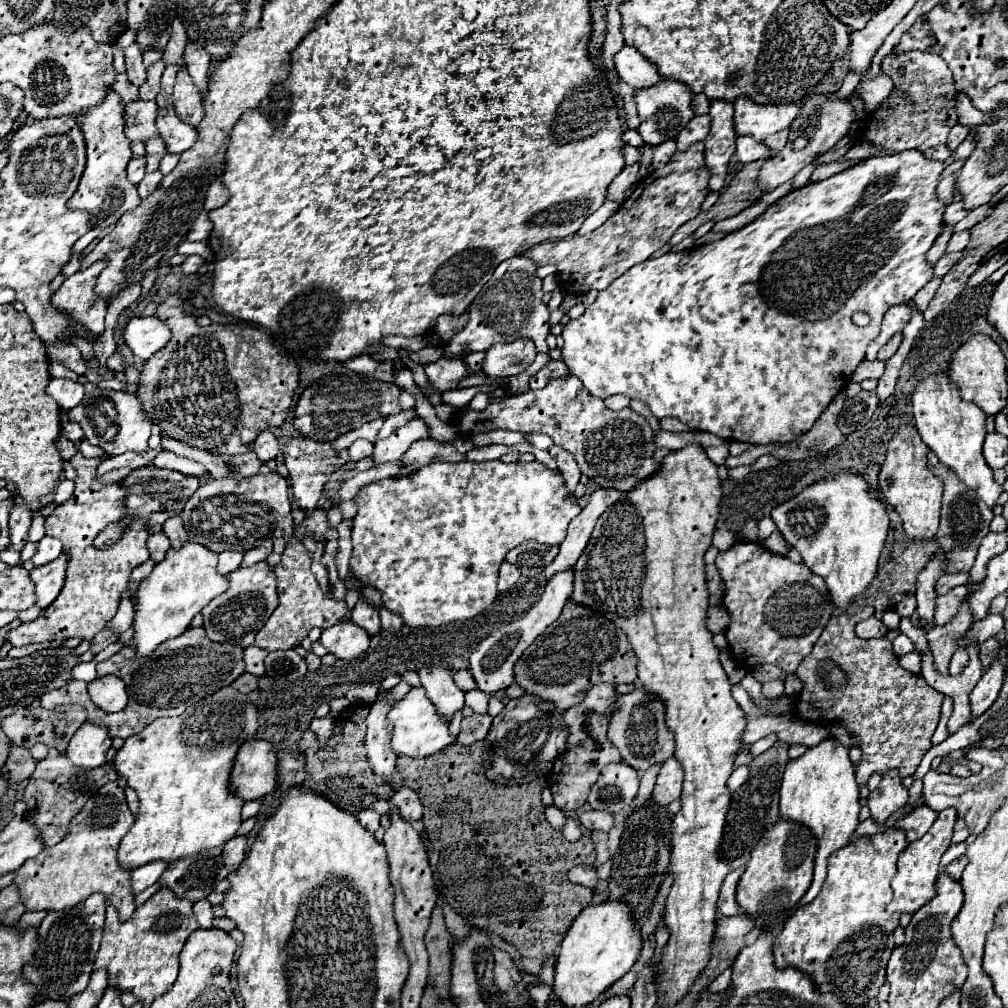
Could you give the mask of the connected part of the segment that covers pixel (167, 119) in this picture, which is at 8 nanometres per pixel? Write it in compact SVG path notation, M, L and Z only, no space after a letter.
M182 63L170 64L166 66L166 71L162 75L162 89L156 97L158 103L158 133L162 133L162 139L168 145L168 153L184 153L190 149L196 141L196 129L186 125L184 121L178 121L174 105L172 105L172 87L176 81L176 75Z

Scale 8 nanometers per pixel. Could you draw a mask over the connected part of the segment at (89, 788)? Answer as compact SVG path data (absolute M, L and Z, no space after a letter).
M50 749L48 757L44 761L36 763L36 771L32 773L32 777L28 781L22 801L26 801L26 805L28 805L26 817L32 819L42 833L44 847L54 847L56 843L62 841L62 837L66 837L70 821L78 815L78 811L84 807L84 803L94 793L98 793L98 789L102 785L106 785L110 779L112 781L118 779L118 771L114 769L114 763L112 765L106 763L98 769L78 769L76 765L70 765L70 759L62 757L56 749Z

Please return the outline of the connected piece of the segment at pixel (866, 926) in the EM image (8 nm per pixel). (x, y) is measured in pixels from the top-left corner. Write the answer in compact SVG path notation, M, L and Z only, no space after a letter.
M886 829L876 835L864 835L850 845L838 849L828 859L828 877L822 891L810 905L802 905L786 921L784 931L778 935L774 947L774 961L778 969L794 967L812 977L820 991L834 991L850 1007L866 1007L876 997L878 989L886 981L886 963L894 949L894 929L898 927L898 913L886 913L886 905L892 901L892 879L896 875L898 855L908 847L902 829Z

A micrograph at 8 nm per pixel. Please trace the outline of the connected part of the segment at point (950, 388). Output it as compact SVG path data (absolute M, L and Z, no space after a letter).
M942 373L930 375L916 385L912 393L912 409L922 441L938 455L940 463L954 469L958 477L970 489L974 489L988 507L994 507L996 499L1002 493L1002 487L994 481L992 469L982 455L982 443L986 437L986 413L982 413L978 405L962 401L958 387L950 381L950 375Z

